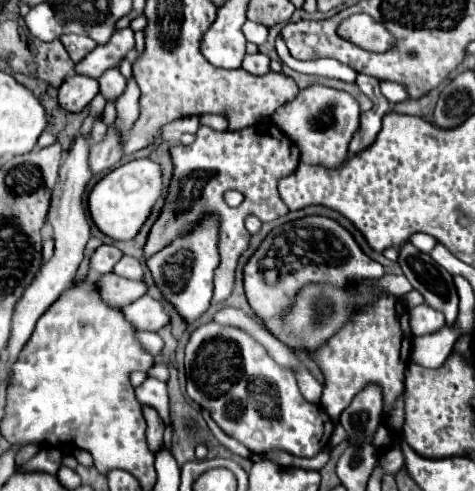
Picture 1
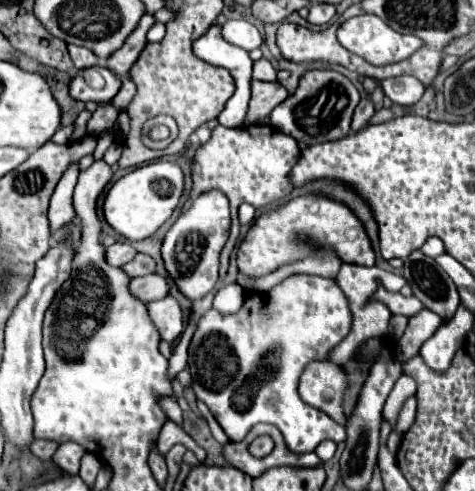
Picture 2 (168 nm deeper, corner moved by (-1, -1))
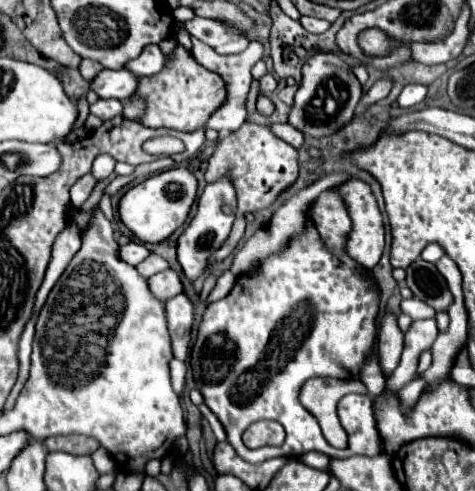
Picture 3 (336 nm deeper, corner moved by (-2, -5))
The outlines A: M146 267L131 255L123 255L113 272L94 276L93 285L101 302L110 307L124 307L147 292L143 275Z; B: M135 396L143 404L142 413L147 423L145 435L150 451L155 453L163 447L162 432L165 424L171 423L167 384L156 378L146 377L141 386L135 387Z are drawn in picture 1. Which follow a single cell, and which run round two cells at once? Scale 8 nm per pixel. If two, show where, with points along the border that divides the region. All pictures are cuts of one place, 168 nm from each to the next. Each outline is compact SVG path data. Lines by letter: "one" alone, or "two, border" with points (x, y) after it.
A: two, border (112, 272), (136, 280), (142, 279)
B: two, border (143, 405), (151, 405), (165, 423)

